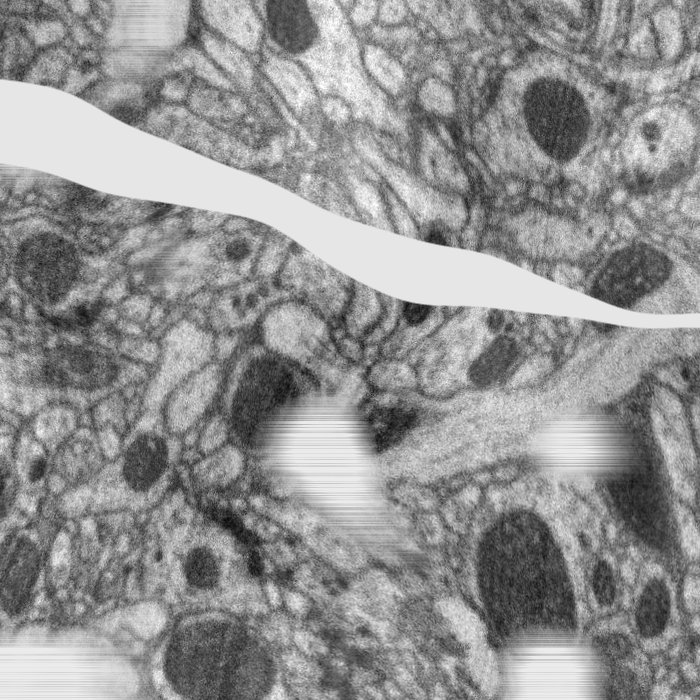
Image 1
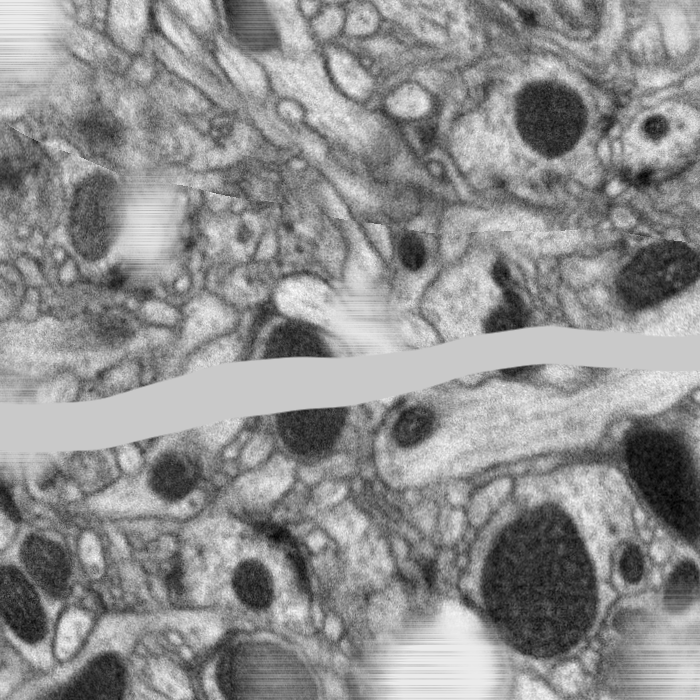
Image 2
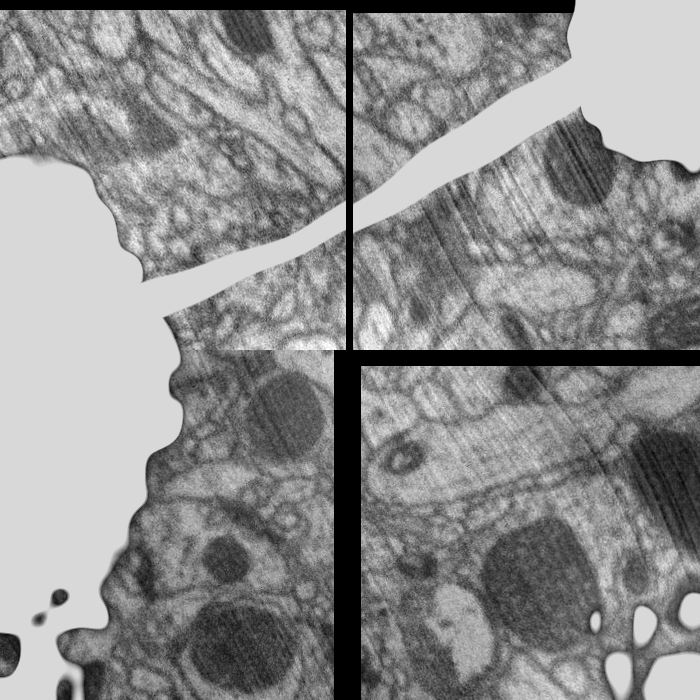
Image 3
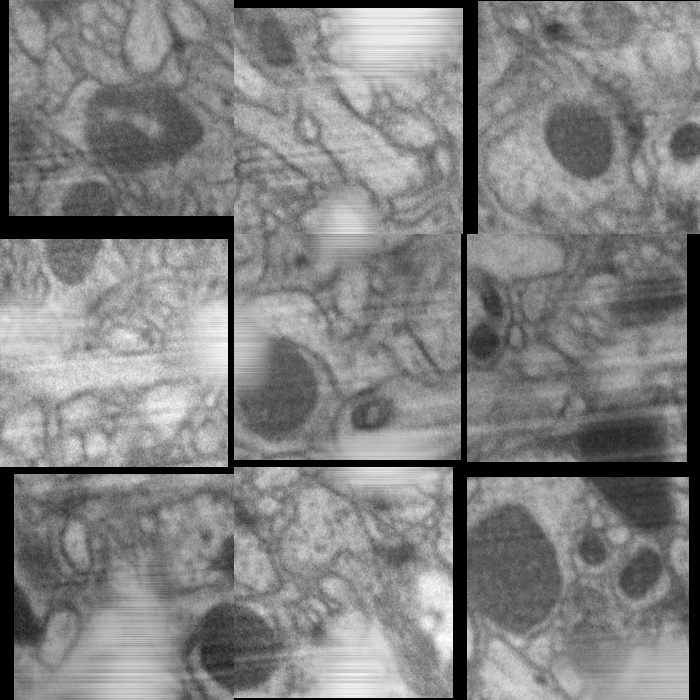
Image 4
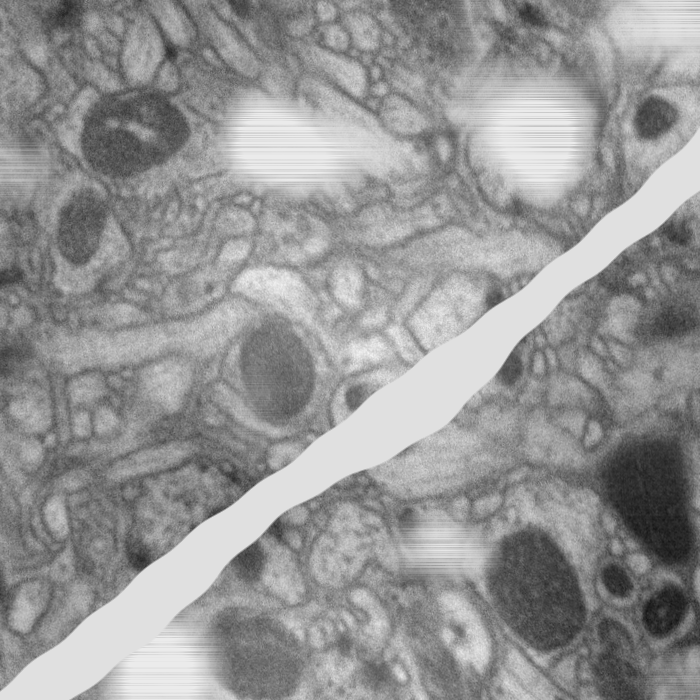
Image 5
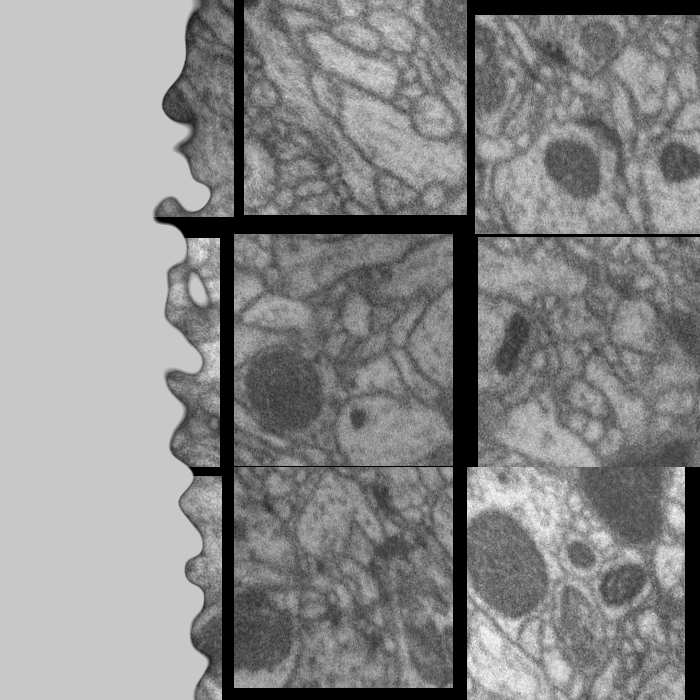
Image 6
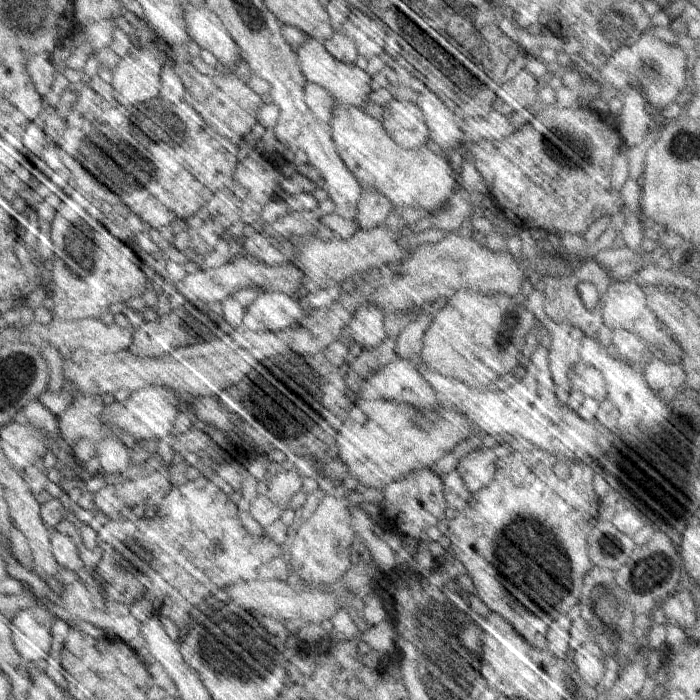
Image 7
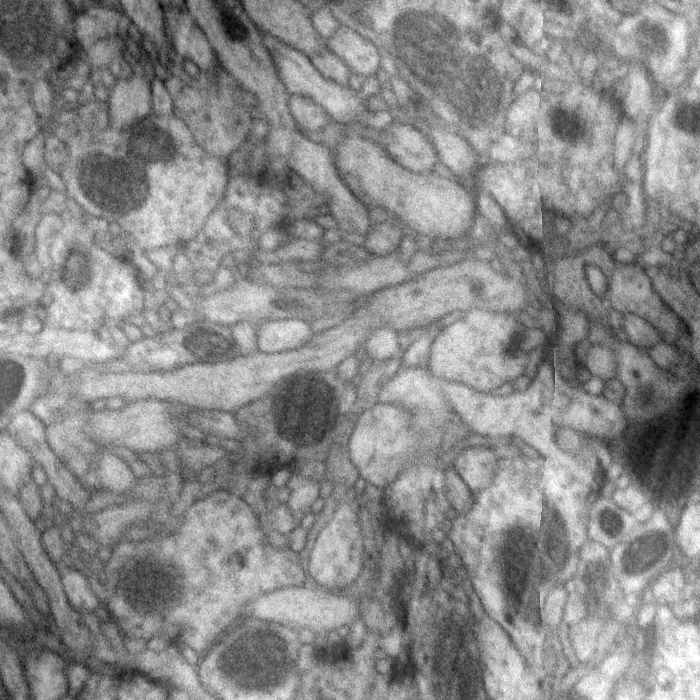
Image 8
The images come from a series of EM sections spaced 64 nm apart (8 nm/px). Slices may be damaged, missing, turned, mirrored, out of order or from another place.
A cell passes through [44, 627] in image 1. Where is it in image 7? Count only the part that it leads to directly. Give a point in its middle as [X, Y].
[32, 630]

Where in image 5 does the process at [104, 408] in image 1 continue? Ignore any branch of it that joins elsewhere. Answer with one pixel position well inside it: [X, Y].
[88, 390]

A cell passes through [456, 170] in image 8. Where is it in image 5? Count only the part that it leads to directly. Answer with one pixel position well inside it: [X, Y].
[413, 85]

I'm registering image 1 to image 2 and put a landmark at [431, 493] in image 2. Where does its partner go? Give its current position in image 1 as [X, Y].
[398, 498]

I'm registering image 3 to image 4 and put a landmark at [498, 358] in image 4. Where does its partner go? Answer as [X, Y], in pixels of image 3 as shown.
[540, 392]

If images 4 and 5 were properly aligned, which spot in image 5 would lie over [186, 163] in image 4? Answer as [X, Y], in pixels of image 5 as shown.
[172, 163]

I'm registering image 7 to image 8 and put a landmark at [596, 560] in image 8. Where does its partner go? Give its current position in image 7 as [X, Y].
[601, 584]

